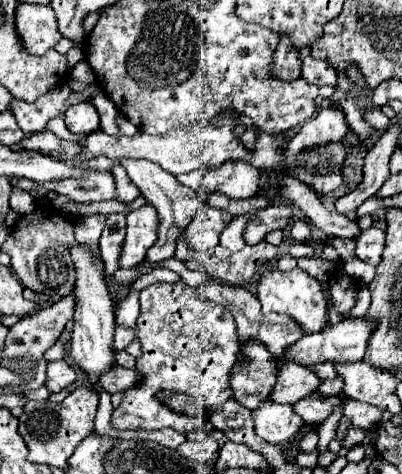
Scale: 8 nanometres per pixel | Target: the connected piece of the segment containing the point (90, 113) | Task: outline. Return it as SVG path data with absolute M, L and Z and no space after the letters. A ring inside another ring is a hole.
M82 102L82 104L70 106L64 114L64 120L72 134L88 136L100 128L100 118L98 118L98 112L92 102Z

